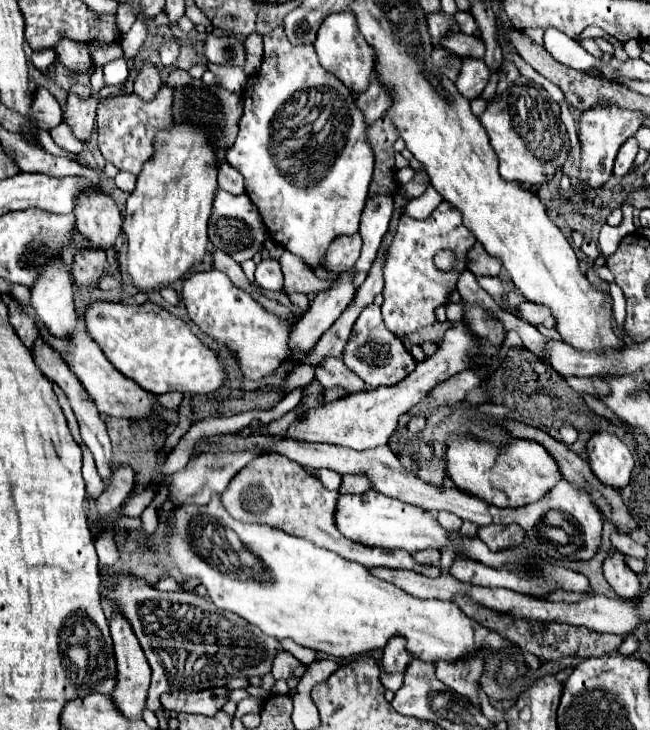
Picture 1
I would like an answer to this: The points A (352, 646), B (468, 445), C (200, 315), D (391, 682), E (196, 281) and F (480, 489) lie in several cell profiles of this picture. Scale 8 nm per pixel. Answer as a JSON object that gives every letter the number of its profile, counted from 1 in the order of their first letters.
{"A":1,"B":2,"C":3,"D":4,"E":3,"F":2}

